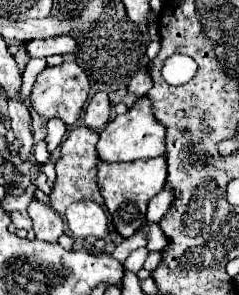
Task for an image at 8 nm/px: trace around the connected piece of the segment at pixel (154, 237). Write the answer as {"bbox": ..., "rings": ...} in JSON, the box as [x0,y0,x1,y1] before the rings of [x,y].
{"bbox":[147,223,167,251],"rings":[[[153,223],[153,225],[149,225],[149,229],[147,229],[147,249],[149,251],[163,251],[165,247],[167,247],[167,237],[163,235],[163,231],[161,231],[161,227],[157,225],[157,223]]]}

